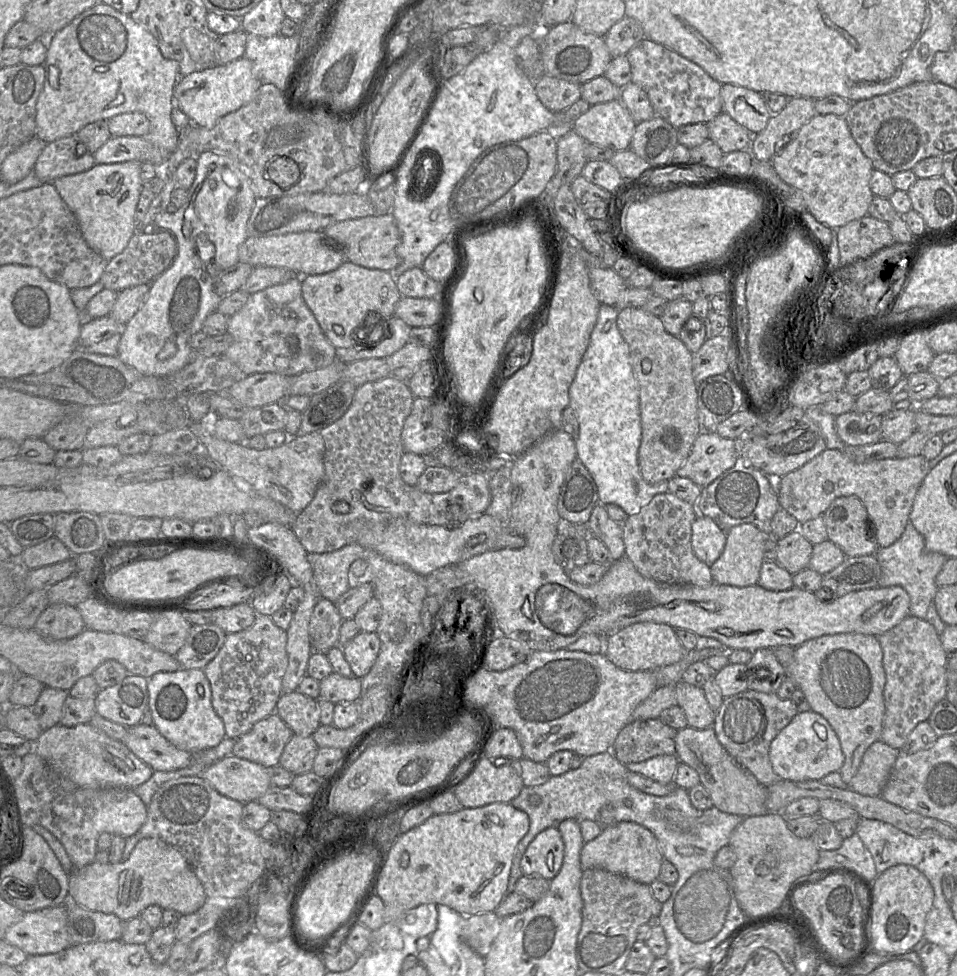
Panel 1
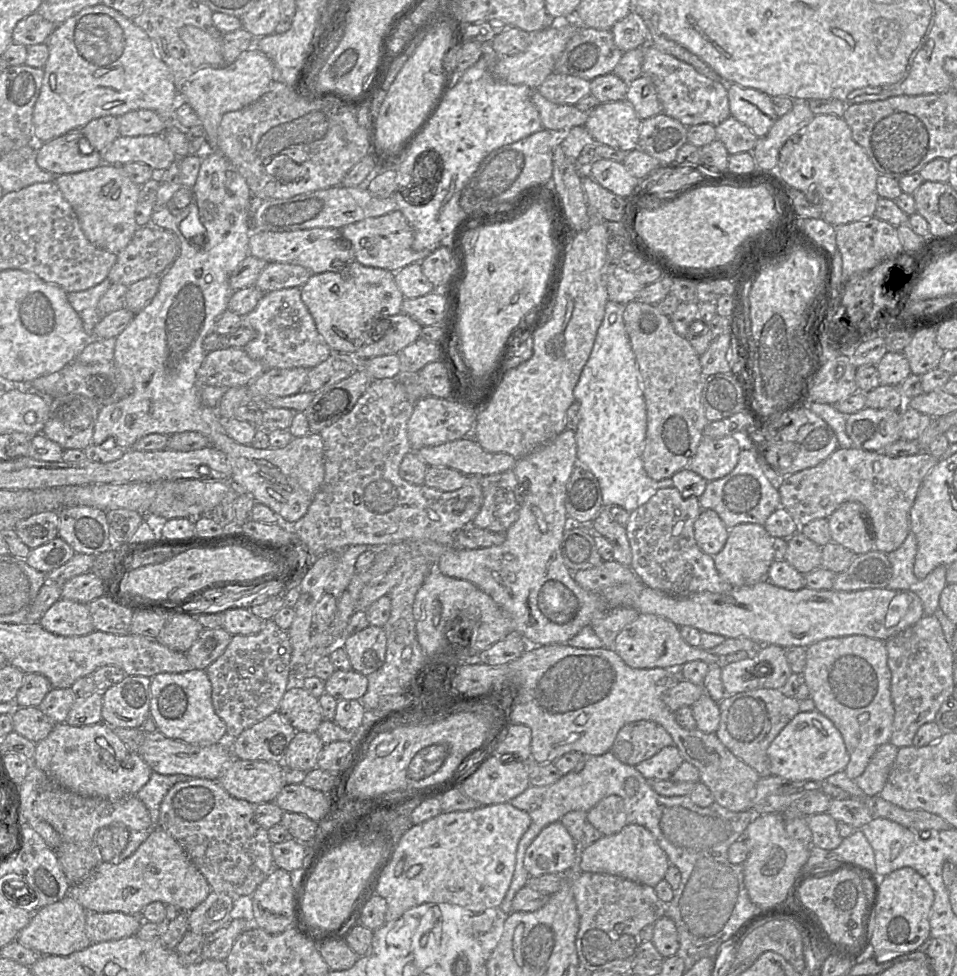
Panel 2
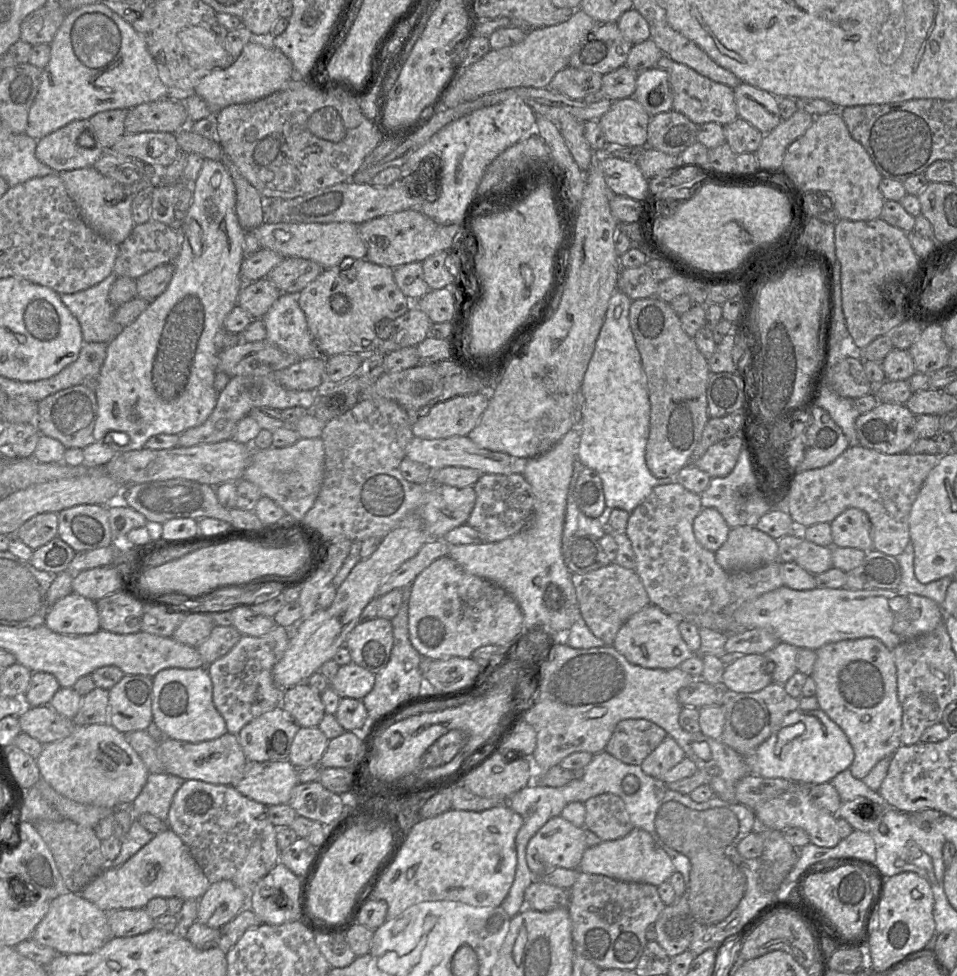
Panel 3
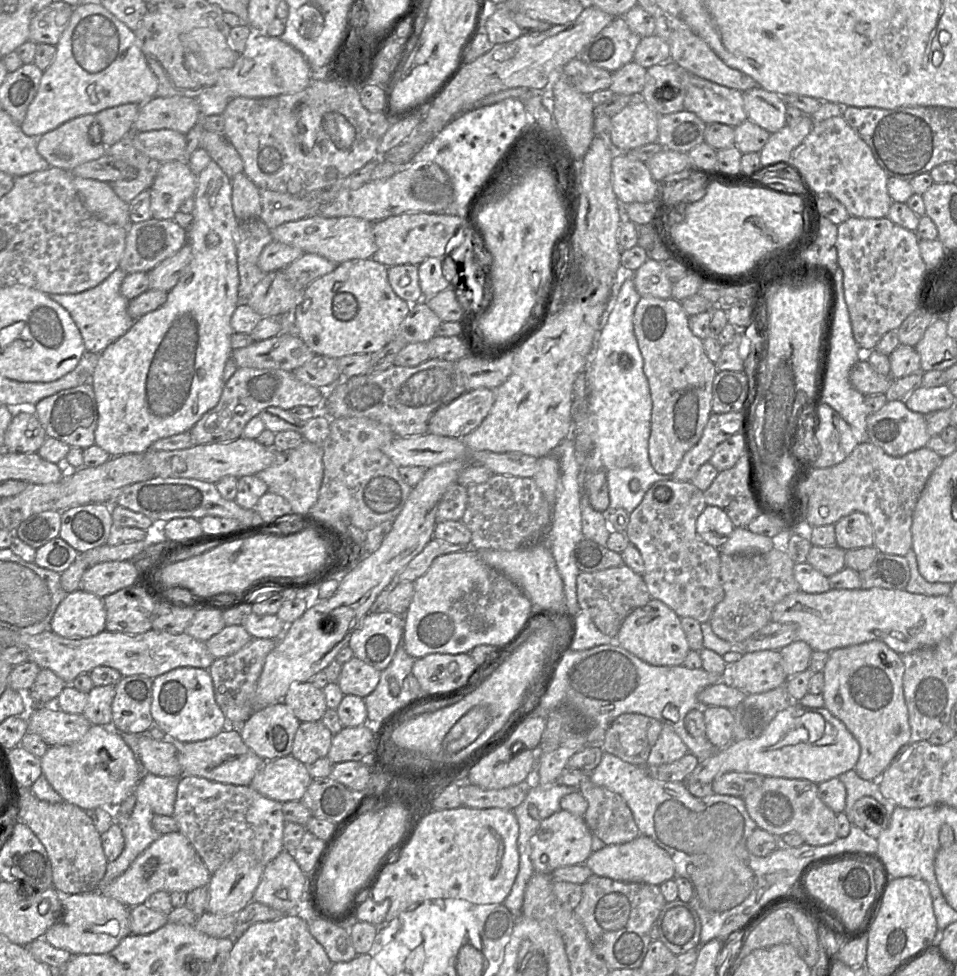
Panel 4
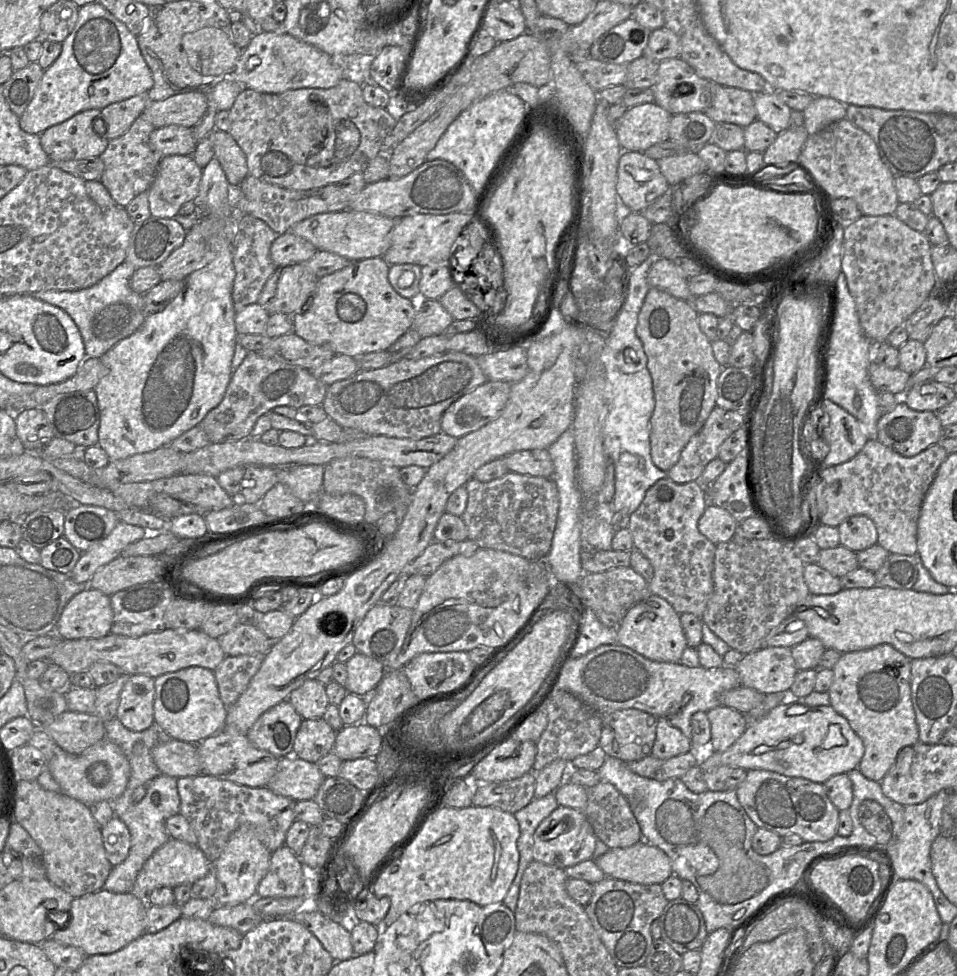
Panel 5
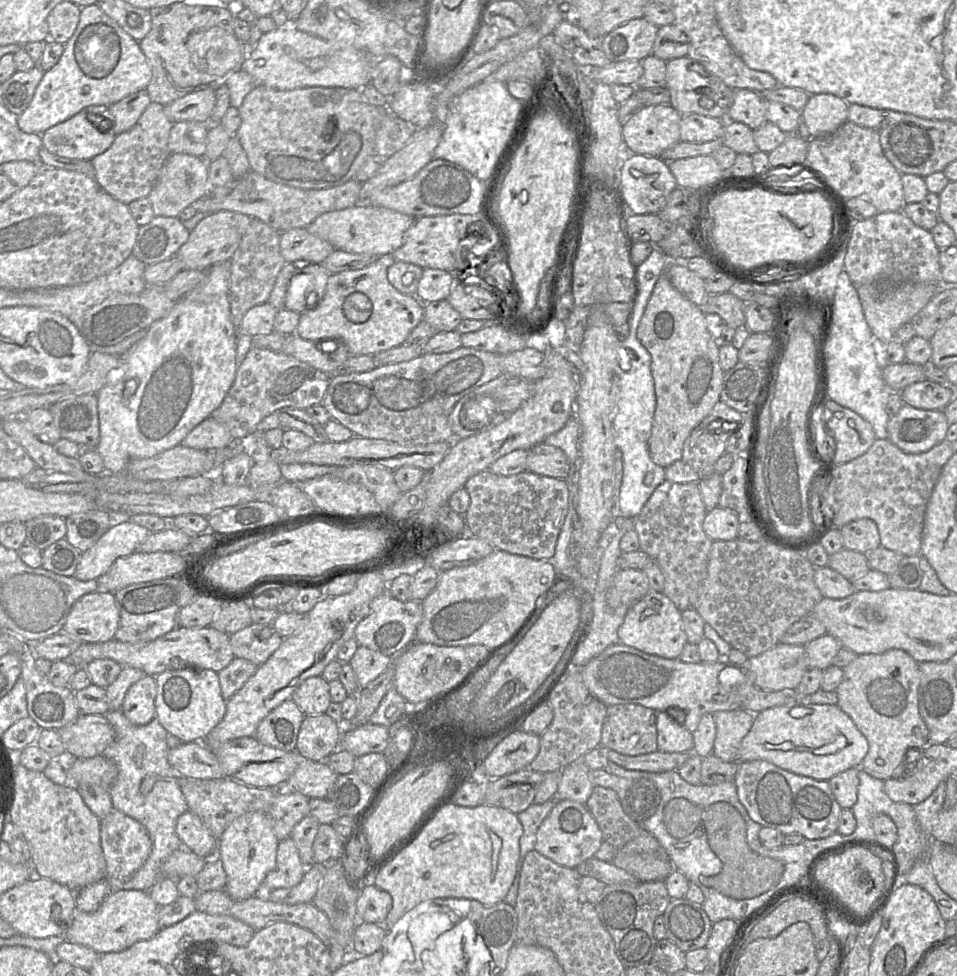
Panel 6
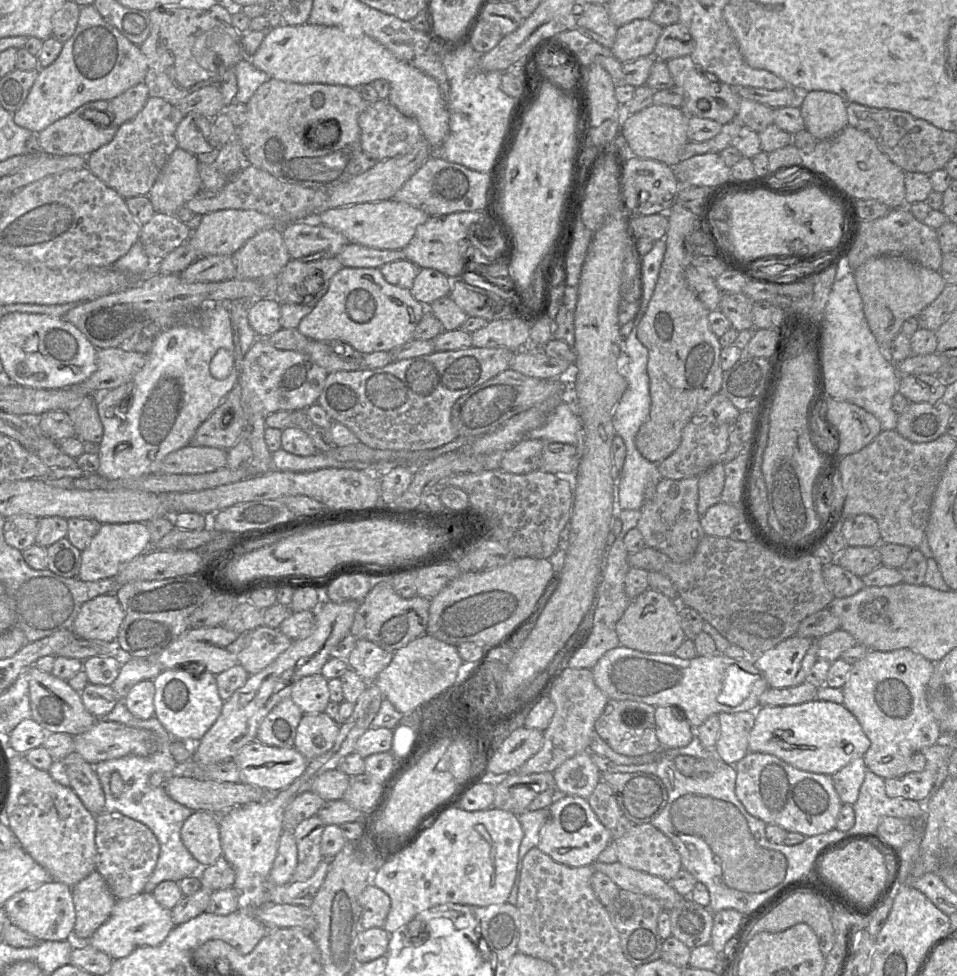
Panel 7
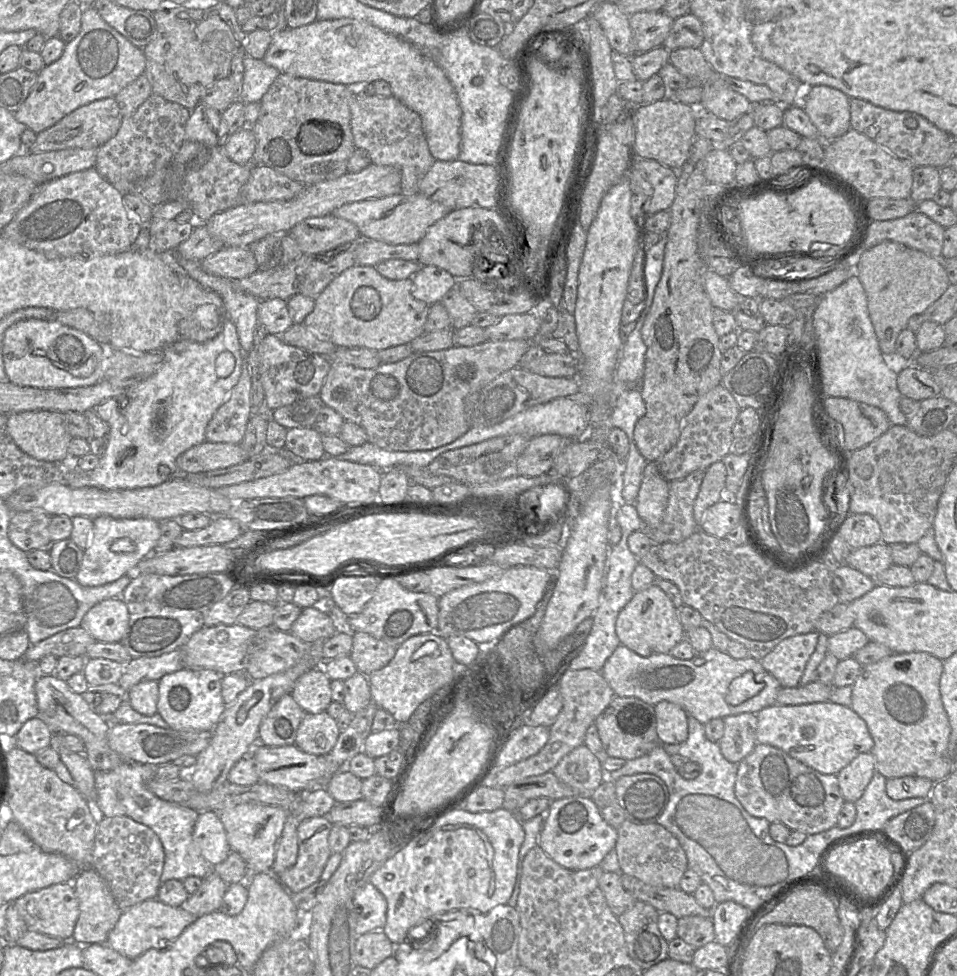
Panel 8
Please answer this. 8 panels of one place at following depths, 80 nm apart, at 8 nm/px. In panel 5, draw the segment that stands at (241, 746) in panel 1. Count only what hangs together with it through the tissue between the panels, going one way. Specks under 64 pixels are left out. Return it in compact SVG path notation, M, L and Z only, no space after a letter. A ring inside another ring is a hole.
M286 699L263 713L247 731L246 737L254 746L277 758L292 756L302 720Z

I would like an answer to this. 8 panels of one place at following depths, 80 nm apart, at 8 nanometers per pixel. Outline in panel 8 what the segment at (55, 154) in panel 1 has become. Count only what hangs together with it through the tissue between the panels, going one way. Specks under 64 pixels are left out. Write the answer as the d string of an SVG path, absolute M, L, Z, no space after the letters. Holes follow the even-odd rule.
M114 97L95 100L77 108L52 127L38 133L35 143L27 151L43 153L75 148L99 148L117 134L123 118Z

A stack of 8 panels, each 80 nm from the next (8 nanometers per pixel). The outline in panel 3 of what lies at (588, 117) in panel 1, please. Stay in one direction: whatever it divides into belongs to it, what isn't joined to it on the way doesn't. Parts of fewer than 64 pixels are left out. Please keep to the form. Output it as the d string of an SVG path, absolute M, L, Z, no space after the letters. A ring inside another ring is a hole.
M634 98L613 101L610 109L599 120L599 125L608 146L647 146L647 132L651 116Z

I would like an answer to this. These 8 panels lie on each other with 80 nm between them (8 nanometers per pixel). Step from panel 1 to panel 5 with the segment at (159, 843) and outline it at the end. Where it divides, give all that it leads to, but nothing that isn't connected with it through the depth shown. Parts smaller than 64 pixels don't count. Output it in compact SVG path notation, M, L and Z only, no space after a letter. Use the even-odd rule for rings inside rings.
M170 838L144 863L130 893L141 899L146 899L156 888L169 887L173 889L179 885L192 885L197 880L205 877L211 868L212 865L207 861L203 852L196 845Z

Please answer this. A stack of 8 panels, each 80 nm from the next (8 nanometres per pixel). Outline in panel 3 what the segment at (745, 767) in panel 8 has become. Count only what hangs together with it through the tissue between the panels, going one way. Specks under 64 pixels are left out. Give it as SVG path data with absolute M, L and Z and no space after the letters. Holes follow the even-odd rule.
M799 786L798 790L789 790L756 807L753 811L758 821L758 828L784 831L790 827L798 827L808 834L810 843L827 848L836 846L841 840L837 829L837 816L812 803L809 798L809 787Z

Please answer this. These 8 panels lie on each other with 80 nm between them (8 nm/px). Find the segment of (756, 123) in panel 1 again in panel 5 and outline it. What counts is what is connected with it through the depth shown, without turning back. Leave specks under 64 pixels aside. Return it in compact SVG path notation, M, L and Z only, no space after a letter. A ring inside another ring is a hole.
M767 89L755 94L755 108L757 120L765 123L777 134L789 128L792 109L779 99L776 92Z

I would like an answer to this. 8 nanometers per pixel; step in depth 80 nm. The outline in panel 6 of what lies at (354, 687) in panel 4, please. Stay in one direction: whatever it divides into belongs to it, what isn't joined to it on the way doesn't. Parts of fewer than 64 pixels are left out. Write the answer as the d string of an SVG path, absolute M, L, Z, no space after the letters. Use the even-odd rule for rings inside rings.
M359 645L349 664L352 667L360 688L382 674L391 663L391 658L380 652Z

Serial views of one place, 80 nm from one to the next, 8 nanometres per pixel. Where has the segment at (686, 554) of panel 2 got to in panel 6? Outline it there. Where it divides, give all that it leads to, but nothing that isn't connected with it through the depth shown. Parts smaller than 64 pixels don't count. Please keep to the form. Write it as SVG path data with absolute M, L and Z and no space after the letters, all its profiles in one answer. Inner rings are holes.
M665 480L652 493L640 514L634 517L639 550L648 554L658 564L664 576L662 593L680 611L695 607L701 585L707 576L713 541L702 527L706 514L699 482L681 484Z

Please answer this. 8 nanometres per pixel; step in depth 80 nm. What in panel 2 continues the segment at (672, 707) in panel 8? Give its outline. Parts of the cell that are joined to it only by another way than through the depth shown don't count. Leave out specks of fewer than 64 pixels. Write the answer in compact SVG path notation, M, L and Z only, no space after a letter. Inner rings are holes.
M672 744L634 767L647 780L669 780L683 761L678 748Z

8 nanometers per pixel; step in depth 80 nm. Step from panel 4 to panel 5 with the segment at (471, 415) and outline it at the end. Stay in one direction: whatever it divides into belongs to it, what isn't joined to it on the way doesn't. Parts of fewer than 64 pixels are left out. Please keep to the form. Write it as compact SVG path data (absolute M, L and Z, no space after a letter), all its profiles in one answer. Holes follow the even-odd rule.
M487 381L462 396L444 412L441 431L459 439L495 420L507 404L511 385L502 381Z

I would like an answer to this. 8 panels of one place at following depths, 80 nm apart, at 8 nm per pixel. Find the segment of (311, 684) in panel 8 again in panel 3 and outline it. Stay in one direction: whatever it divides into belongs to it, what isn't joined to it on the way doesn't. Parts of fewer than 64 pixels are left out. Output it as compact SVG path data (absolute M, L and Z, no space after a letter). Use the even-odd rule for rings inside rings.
M307 682L285 689L281 707L299 727L318 727L325 715L321 693Z

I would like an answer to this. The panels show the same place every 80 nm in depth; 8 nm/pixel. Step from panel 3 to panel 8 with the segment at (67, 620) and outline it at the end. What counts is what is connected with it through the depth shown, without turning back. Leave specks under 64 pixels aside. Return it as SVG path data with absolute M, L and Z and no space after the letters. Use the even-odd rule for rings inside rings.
M110 598L94 605L83 617L81 626L99 642L120 642L128 624L129 611L121 598Z

